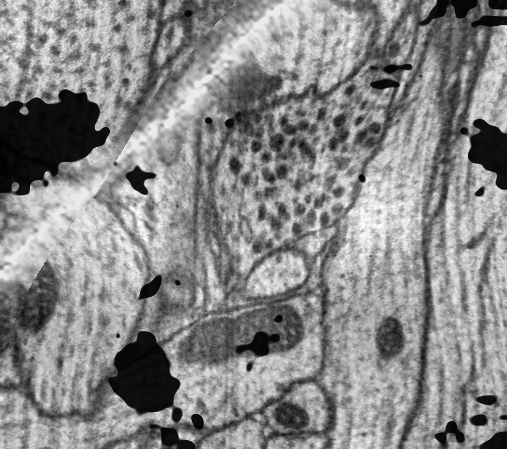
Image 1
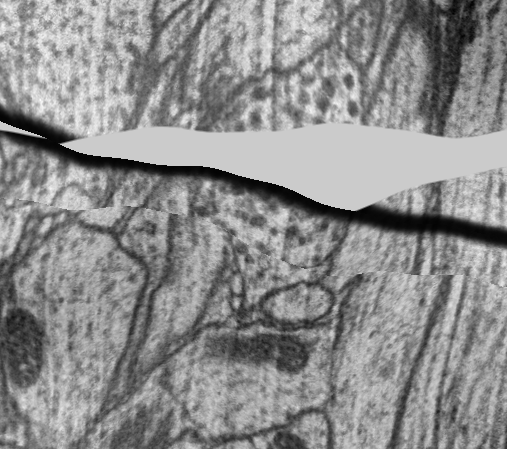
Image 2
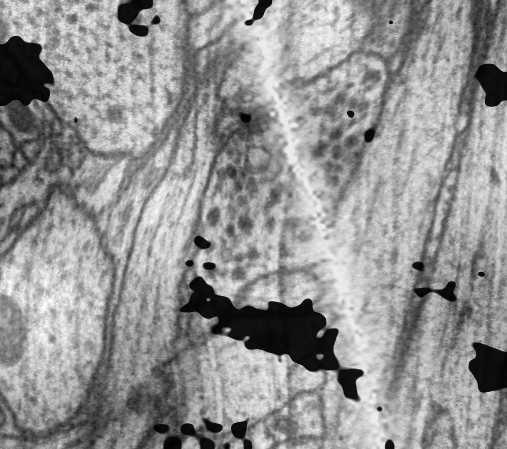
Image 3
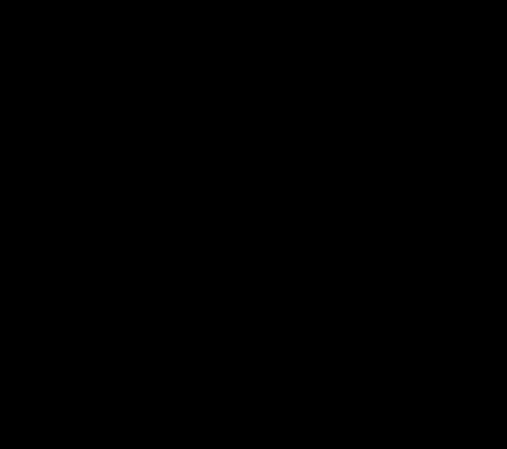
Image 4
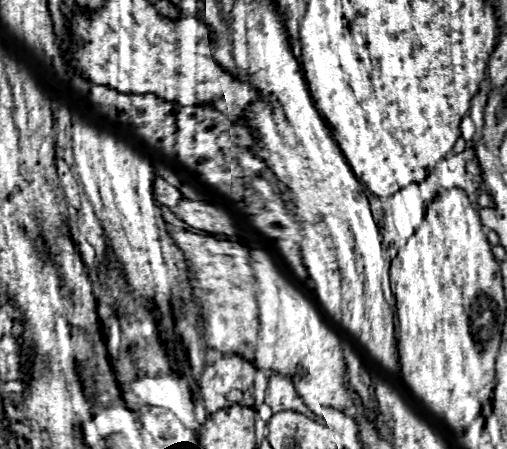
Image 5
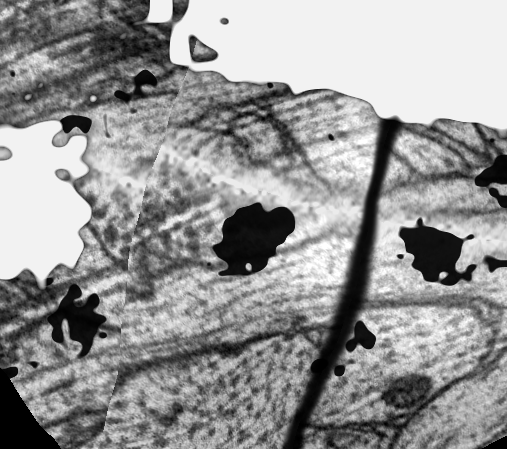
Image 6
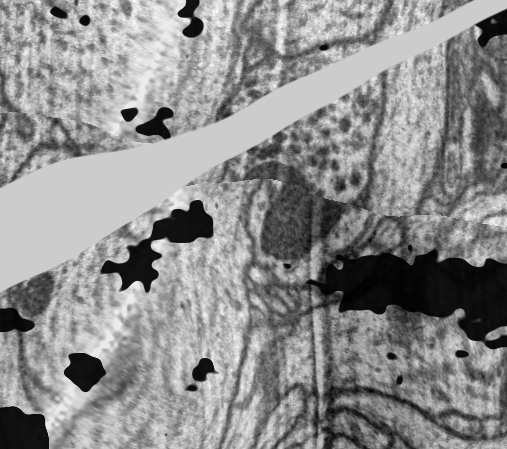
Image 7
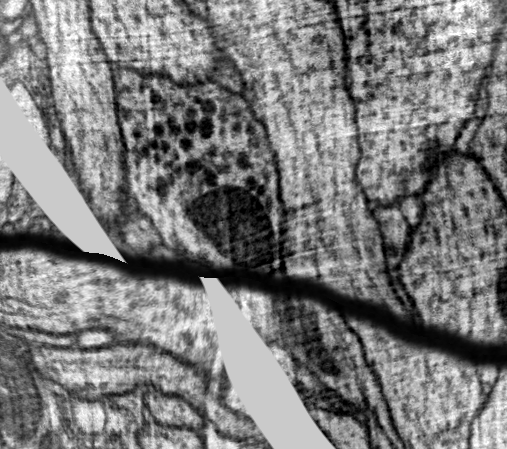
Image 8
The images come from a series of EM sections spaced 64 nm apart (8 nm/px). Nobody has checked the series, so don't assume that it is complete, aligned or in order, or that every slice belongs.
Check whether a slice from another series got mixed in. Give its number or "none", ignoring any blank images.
none

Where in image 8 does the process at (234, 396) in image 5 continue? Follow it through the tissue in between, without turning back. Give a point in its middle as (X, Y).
(173, 412)

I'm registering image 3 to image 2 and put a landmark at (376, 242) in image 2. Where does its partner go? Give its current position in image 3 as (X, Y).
(376, 231)

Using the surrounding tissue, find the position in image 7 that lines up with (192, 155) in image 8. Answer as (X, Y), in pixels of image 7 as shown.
(309, 135)

